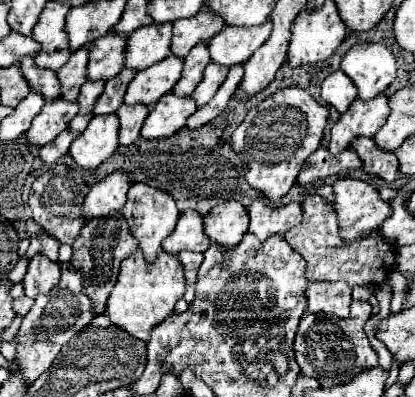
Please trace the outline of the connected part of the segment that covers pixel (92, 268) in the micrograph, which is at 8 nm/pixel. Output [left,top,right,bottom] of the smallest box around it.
[71,215,139,313]

